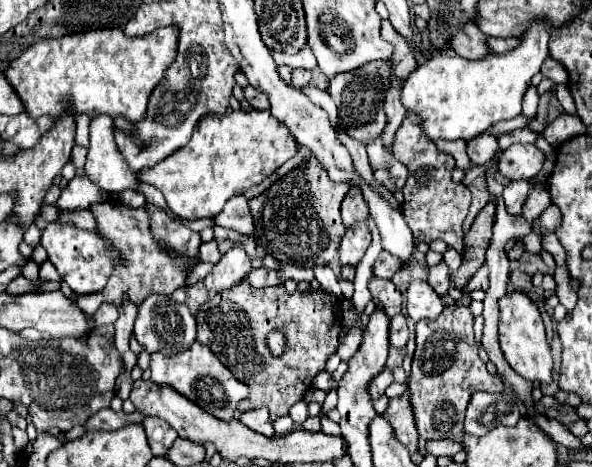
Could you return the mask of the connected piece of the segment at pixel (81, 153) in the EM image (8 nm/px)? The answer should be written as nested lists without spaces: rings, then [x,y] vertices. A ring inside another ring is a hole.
[[[75,145],[72,149],[70,161],[76,168],[84,167],[87,158],[87,149],[78,145]]]

